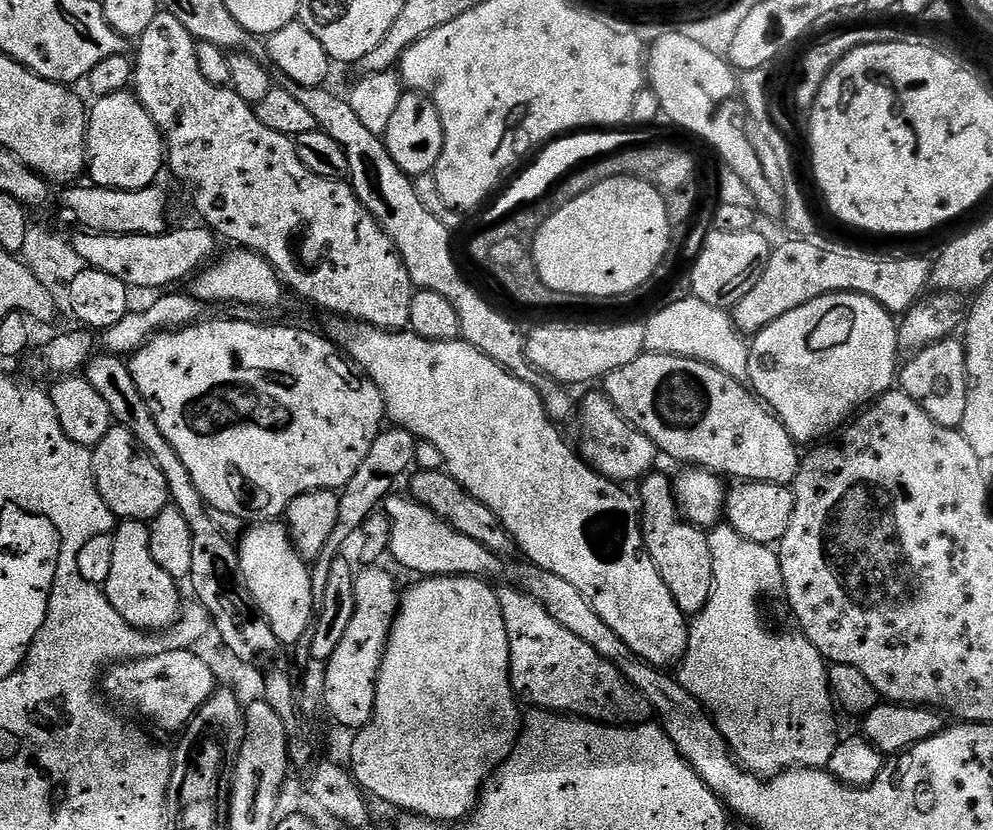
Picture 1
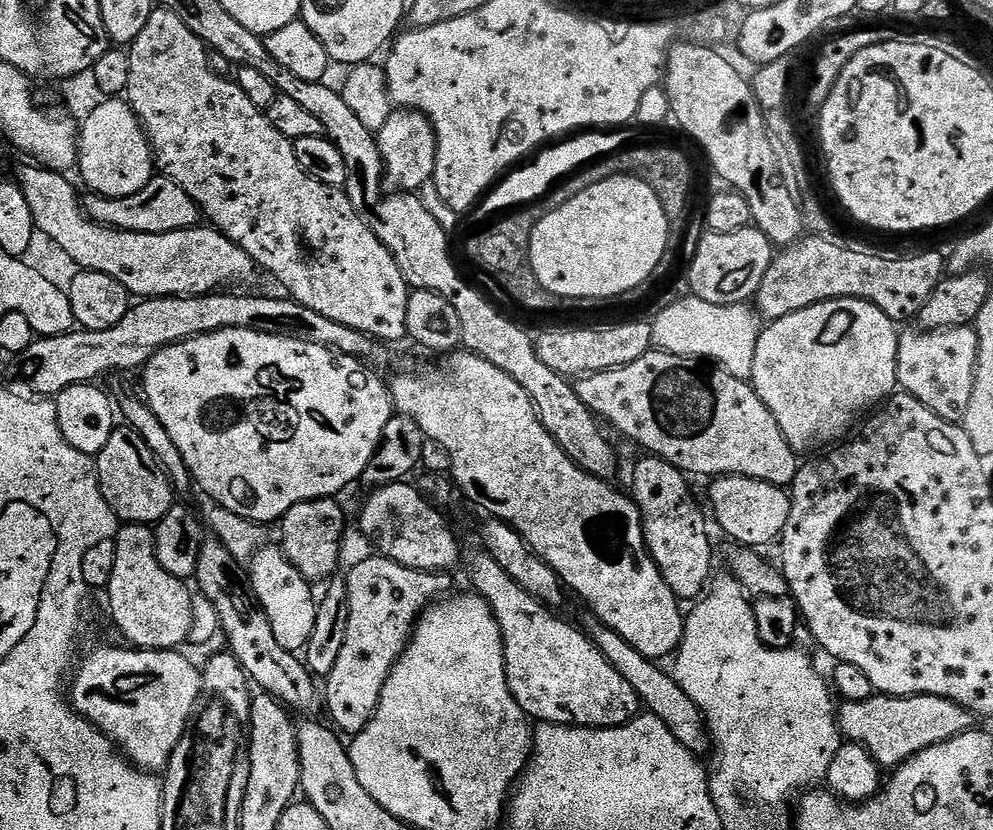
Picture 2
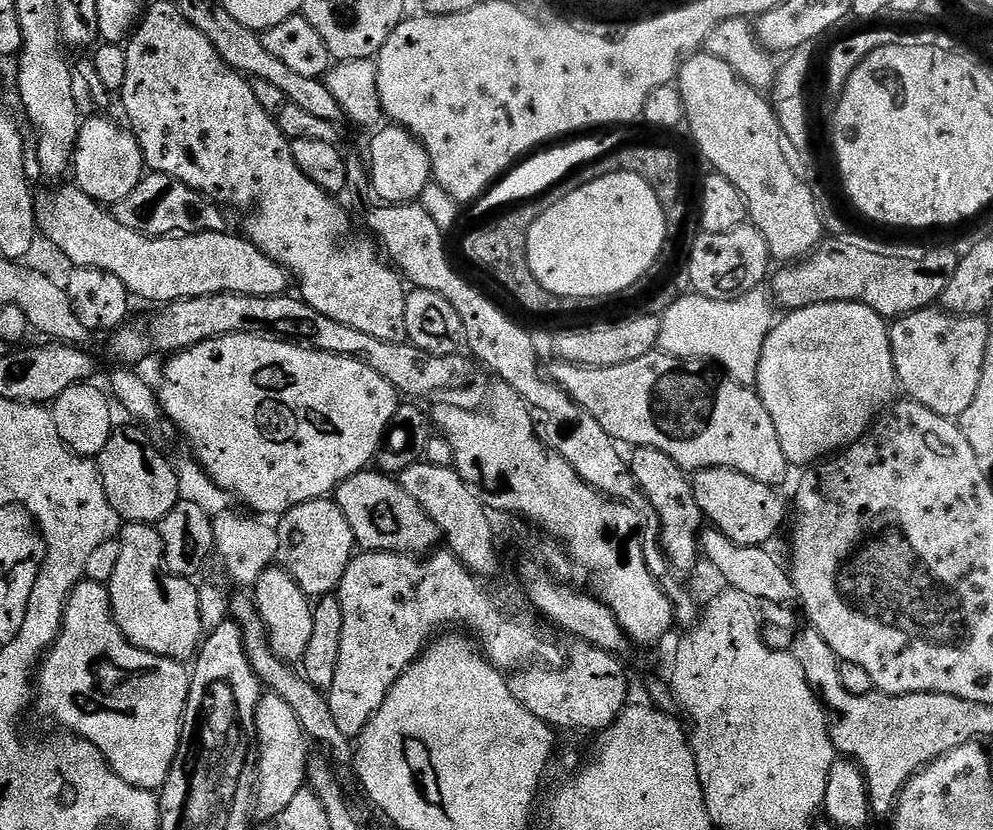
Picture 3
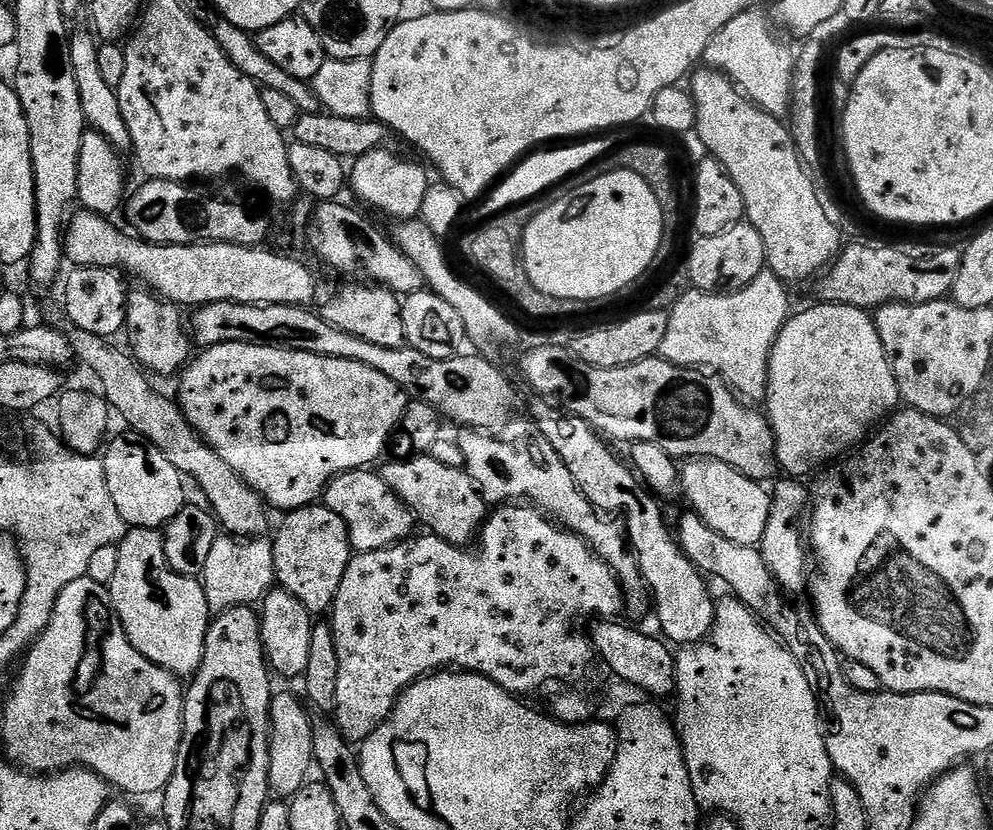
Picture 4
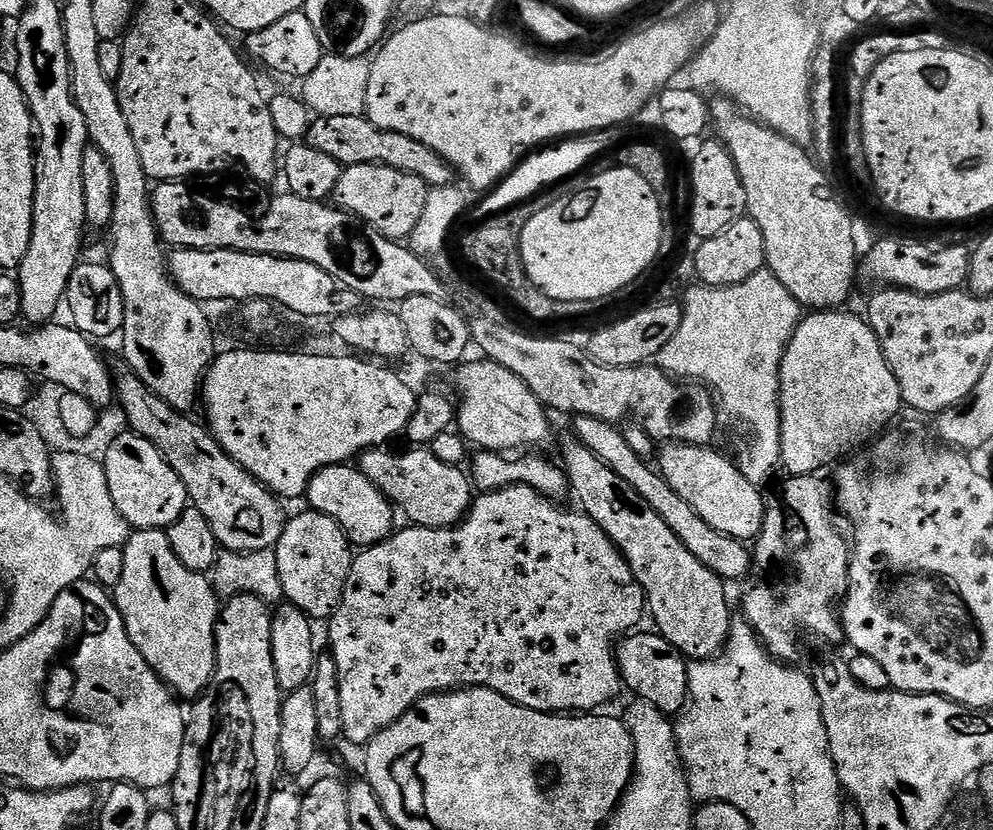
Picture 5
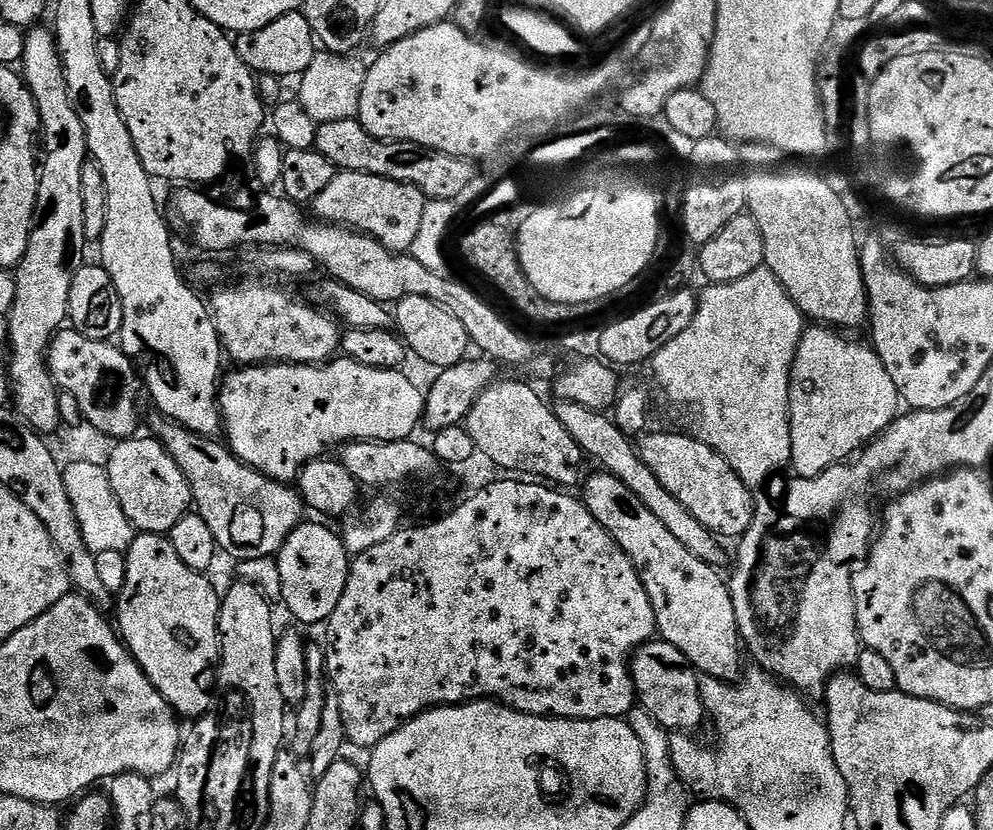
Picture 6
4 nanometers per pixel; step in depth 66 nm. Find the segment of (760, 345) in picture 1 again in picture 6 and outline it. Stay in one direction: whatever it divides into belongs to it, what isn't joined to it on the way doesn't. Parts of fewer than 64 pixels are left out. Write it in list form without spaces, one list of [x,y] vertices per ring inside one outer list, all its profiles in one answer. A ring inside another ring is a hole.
[[[812,326],[800,339],[792,363],[790,382],[790,434],[792,435],[790,468],[793,468],[796,476],[814,478],[828,468],[855,457],[880,433],[885,432],[901,411],[902,401],[898,390],[890,374],[886,374],[876,349],[867,343],[859,344],[848,336],[851,335],[835,328]]]

